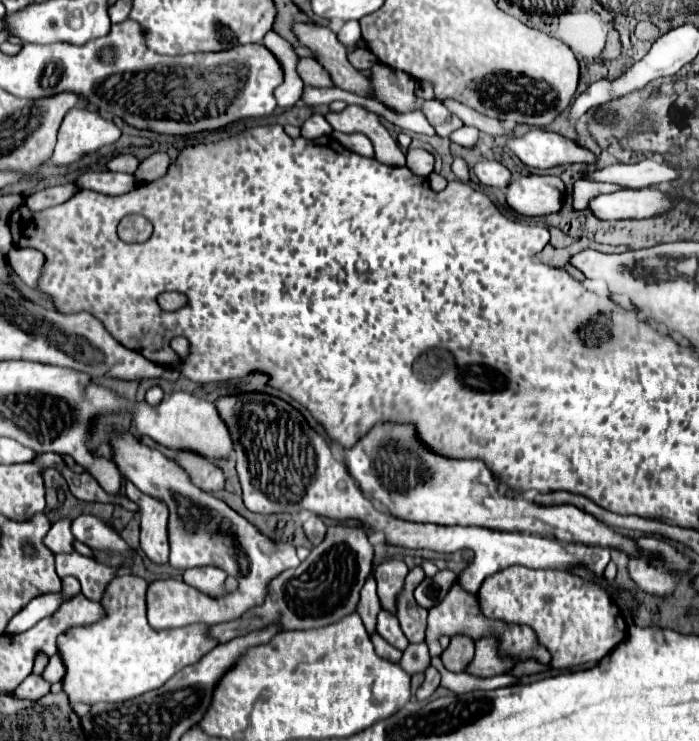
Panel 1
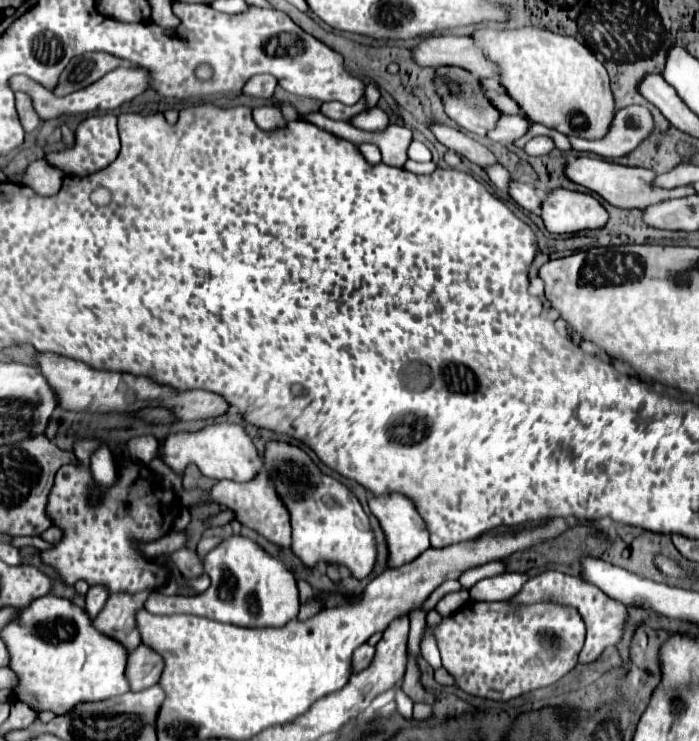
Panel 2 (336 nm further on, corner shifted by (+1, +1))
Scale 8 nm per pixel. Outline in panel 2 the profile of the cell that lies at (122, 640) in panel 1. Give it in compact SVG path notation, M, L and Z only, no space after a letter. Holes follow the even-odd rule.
M47 594L37 598L33 604L29 604L19 620L15 624L7 624L3 630L3 640L11 652L11 670L19 676L19 688L17 688L17 698L19 700L29 700L35 706L31 706L37 712L43 710L53 710L55 714L67 714L75 704L81 702L97 702L97 700L107 700L113 696L121 696L129 692L129 680L125 676L129 652L127 648L117 642L115 638L99 632L93 626L93 620L89 618L85 608L79 608L77 604Z

